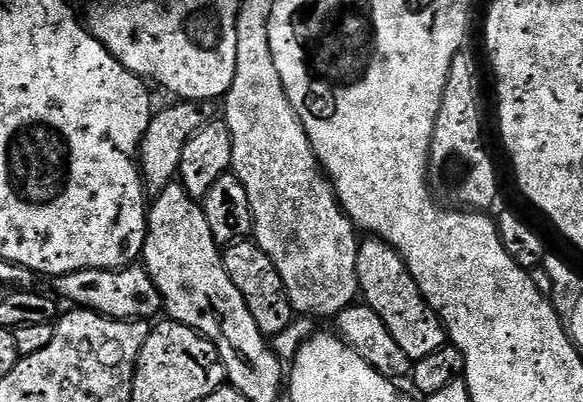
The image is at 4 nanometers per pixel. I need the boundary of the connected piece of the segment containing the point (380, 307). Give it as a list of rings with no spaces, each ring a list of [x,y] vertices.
[[[369,236],[358,245],[357,288],[364,305],[371,307],[379,320],[387,324],[387,332],[395,336],[399,348],[403,348],[409,358],[416,360],[428,356],[430,352],[435,352],[435,348],[446,345],[447,331],[444,322],[433,311],[431,304],[427,304],[407,264],[391,243]]]

